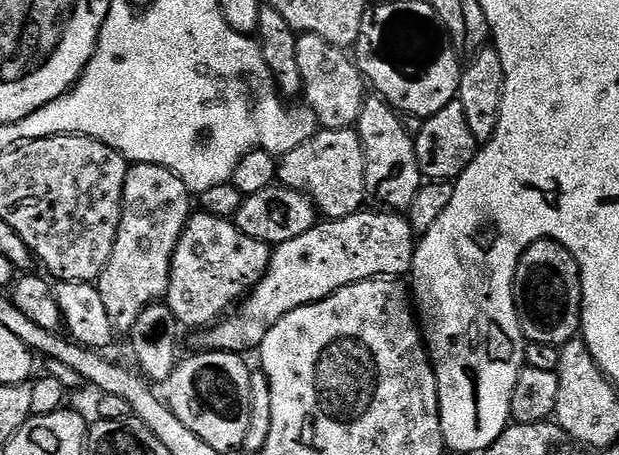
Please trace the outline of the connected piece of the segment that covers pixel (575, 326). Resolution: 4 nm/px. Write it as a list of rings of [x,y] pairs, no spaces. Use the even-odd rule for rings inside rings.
[[[554,239],[535,241],[521,255],[517,272],[513,274],[513,306],[517,308],[521,334],[528,342],[562,347],[578,338],[581,329],[581,270],[563,244]]]

